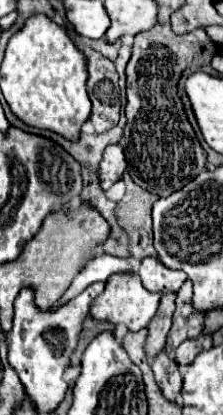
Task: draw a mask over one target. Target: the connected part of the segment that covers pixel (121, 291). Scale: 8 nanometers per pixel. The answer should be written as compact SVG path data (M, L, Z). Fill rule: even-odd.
M113 273L107 279L105 291L95 299L95 305L91 307L91 317L95 319L107 319L111 323L125 323L131 331L139 331L149 325L151 317L157 311L161 295L153 293L143 287L139 273Z

